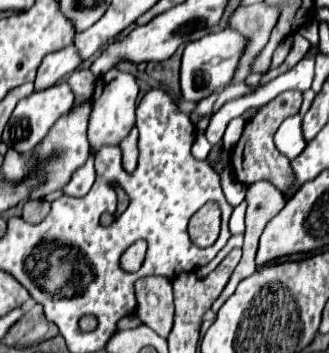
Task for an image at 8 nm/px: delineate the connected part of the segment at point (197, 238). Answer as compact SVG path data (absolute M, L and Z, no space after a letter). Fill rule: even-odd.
M203 205L191 219L189 219L189 237L193 245L209 245L219 237L219 209L215 205Z

